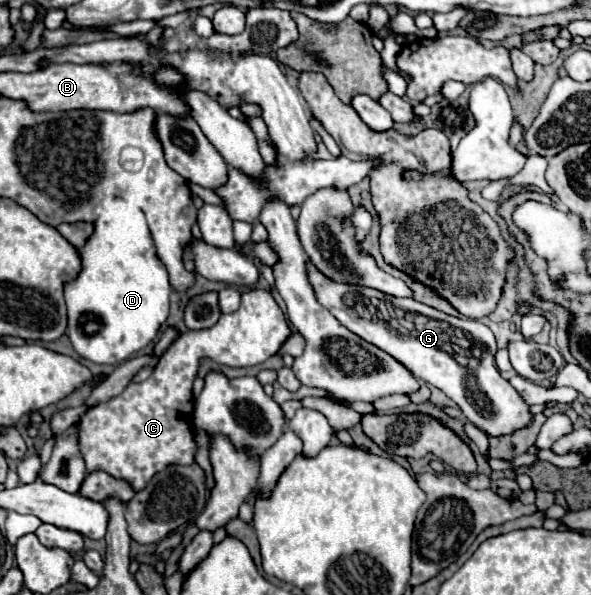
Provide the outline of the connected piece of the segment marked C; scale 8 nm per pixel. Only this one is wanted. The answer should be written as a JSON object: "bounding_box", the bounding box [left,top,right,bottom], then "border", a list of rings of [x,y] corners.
{"bounding_box":[80,287,292,491],"border":[[[252,287],[242,293],[242,305],[236,313],[222,315],[222,319],[212,327],[212,329],[202,329],[202,331],[186,331],[182,333],[160,357],[156,369],[152,375],[142,381],[142,383],[130,383],[118,397],[100,403],[96,407],[90,407],[90,411],[80,419],[80,451],[86,461],[86,471],[96,471],[102,469],[108,475],[116,479],[126,479],[132,483],[134,491],[140,491],[146,487],[146,483],[152,479],[156,471],[162,471],[170,463],[192,463],[196,445],[192,439],[192,409],[194,409],[194,399],[192,399],[192,381],[198,371],[198,359],[208,357],[218,365],[226,367],[248,367],[248,365],[258,365],[270,359],[280,351],[284,341],[292,335],[290,323],[276,303],[274,295],[270,289],[260,289]]]}

